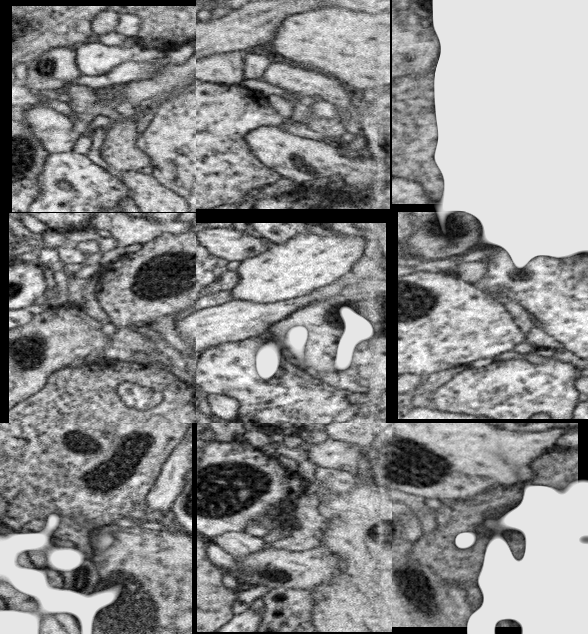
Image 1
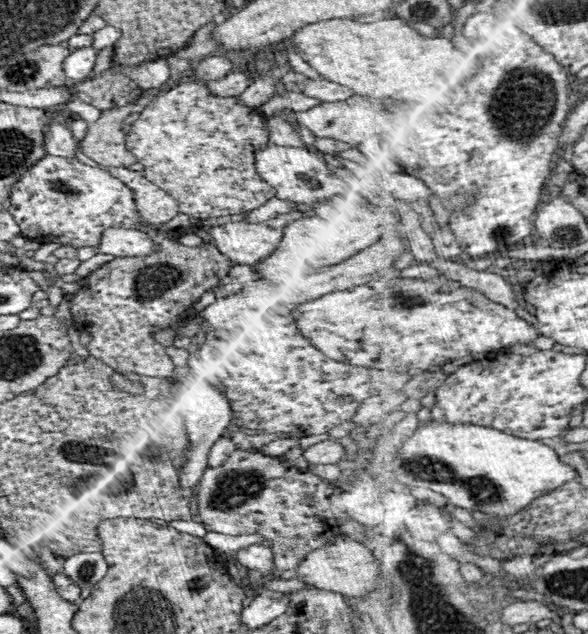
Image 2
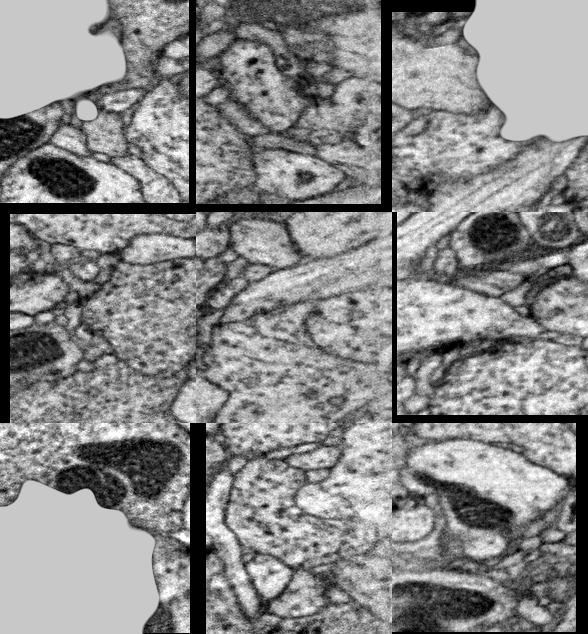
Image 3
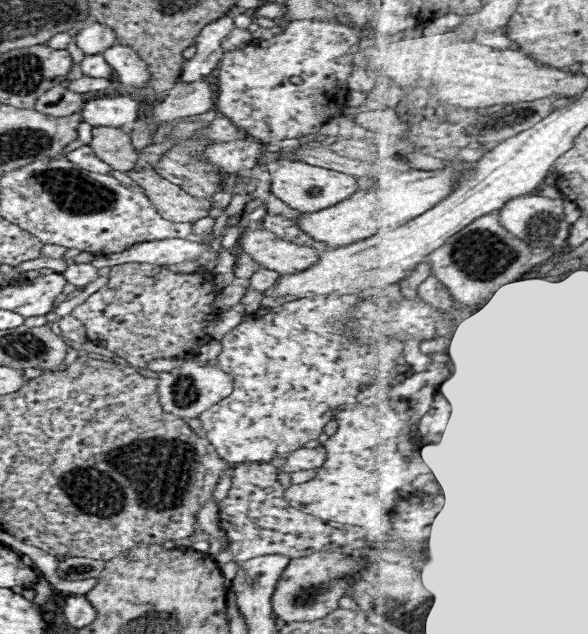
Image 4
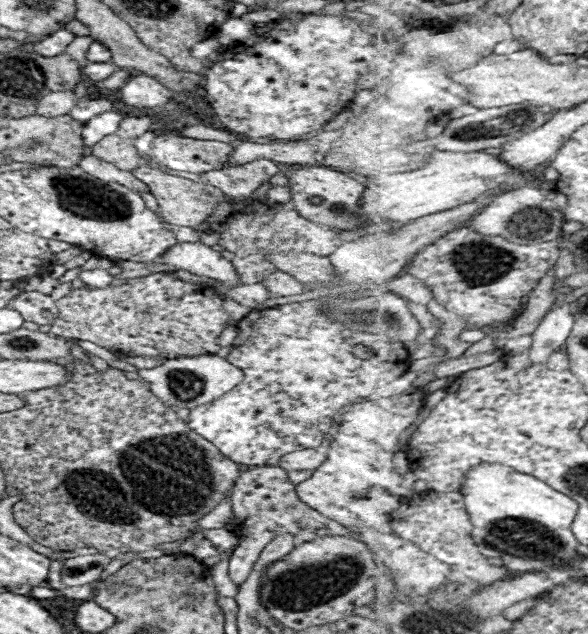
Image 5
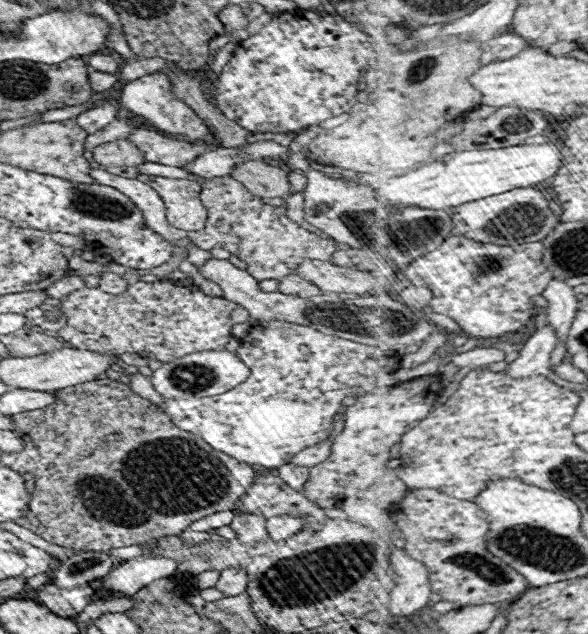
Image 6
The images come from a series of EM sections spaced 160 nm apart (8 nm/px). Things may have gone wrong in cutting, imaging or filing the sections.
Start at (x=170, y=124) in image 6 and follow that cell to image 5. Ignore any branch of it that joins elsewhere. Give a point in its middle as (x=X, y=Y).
(x=140, y=91)

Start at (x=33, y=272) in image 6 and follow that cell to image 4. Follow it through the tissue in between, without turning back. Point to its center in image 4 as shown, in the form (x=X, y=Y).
(x=9, y=246)

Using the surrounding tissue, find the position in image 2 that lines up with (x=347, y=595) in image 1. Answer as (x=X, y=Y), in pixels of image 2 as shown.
(x=351, y=592)

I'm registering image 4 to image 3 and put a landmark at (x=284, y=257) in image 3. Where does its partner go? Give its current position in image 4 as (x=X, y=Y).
(x=284, y=258)

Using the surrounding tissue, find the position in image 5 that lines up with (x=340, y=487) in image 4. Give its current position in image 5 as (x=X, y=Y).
(x=340, y=487)

